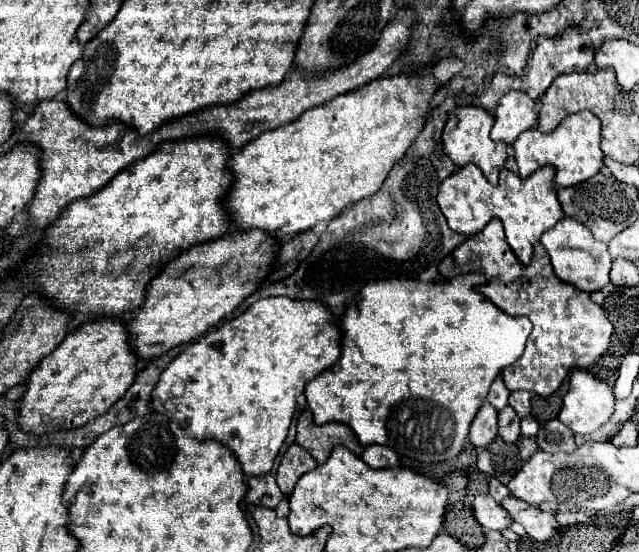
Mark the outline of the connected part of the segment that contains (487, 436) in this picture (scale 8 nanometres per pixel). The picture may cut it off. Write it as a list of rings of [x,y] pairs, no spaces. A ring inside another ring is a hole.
[[[485,401],[471,423],[469,441],[475,447],[487,447],[491,445],[491,441],[495,441],[495,437],[497,437],[497,411],[491,403]]]

